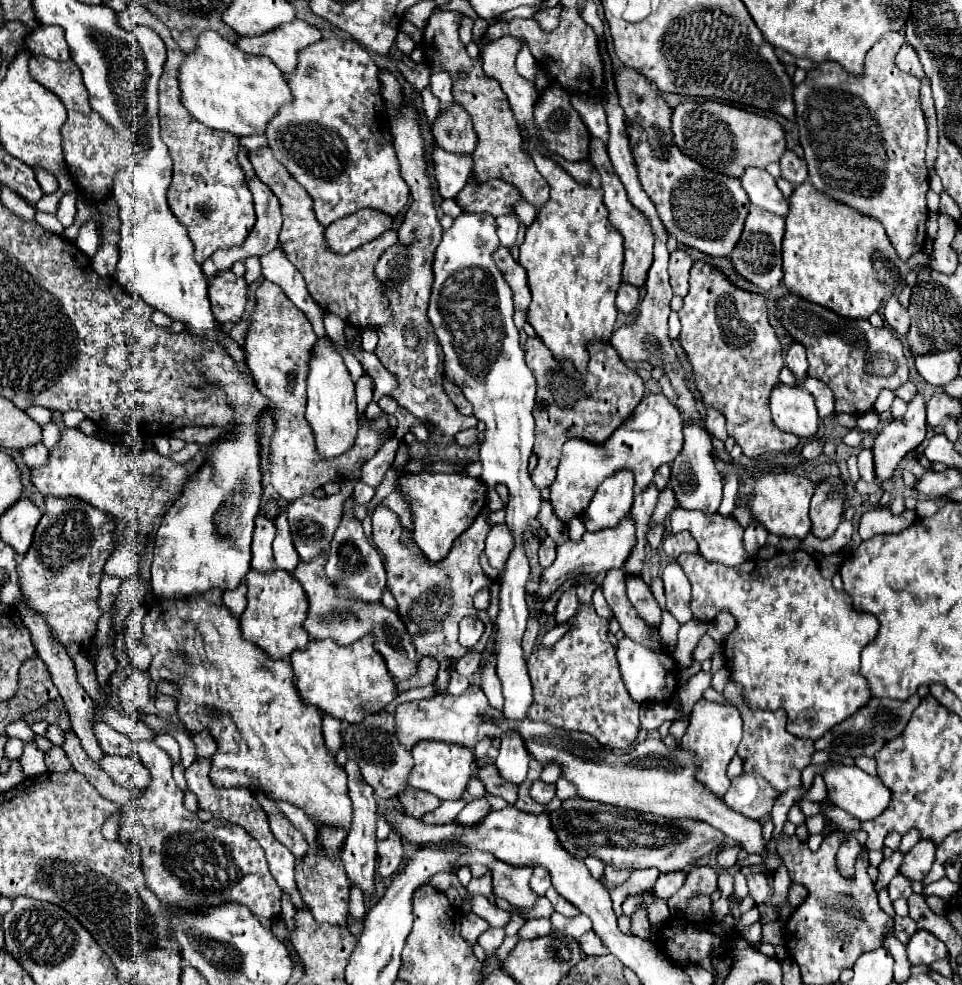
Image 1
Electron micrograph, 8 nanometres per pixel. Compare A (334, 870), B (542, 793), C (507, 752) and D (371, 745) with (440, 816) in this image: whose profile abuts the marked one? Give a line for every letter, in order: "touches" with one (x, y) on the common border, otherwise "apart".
A: apart
B: apart
C: apart
D: apart

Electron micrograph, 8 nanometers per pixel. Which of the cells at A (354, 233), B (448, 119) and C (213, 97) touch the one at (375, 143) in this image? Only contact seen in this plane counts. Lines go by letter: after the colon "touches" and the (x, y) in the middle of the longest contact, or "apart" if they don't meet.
A: touches (356, 212)
B: apart
C: touches (282, 104)

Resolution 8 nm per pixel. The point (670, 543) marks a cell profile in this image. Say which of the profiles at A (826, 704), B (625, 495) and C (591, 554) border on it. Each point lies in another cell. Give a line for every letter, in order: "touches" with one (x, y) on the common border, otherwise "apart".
A: touches (686, 552)
B: apart
C: apart

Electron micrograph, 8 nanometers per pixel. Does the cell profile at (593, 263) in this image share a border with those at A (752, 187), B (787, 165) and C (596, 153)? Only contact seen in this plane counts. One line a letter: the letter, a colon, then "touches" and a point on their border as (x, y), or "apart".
A: apart
B: apart
C: touches (617, 230)

